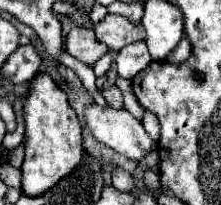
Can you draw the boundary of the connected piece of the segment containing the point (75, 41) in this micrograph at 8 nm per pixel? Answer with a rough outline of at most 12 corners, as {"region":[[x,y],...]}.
{"region":[[72,28],[65,49],[88,66],[108,52],[94,32]]}

